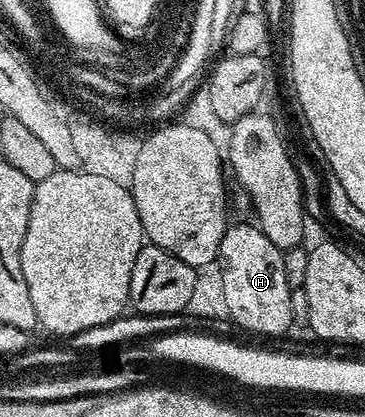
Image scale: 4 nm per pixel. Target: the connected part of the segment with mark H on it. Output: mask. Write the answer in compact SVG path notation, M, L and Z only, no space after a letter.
M232 224L222 237L217 260L221 271L221 297L231 322L270 338L292 330L291 287L285 278L283 252L258 226L251 225Z

